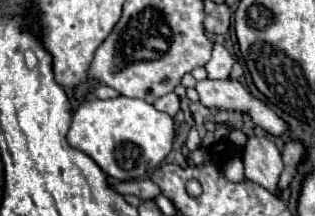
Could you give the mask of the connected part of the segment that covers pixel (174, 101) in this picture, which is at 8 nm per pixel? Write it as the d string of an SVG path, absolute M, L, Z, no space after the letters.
M167 93L167 95L159 97L159 99L153 103L153 107L159 109L159 111L169 113L169 115L173 117L173 115L179 111L179 97L177 97L175 93Z

